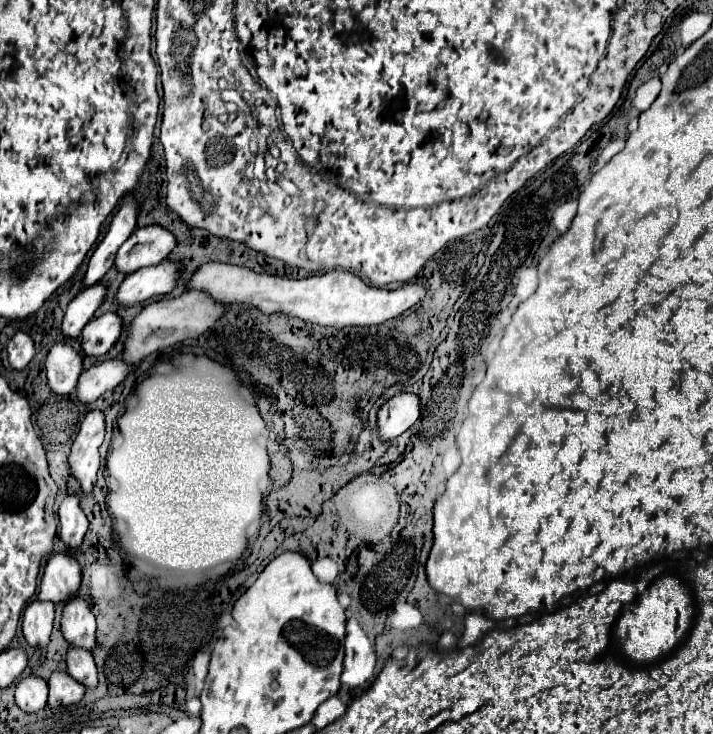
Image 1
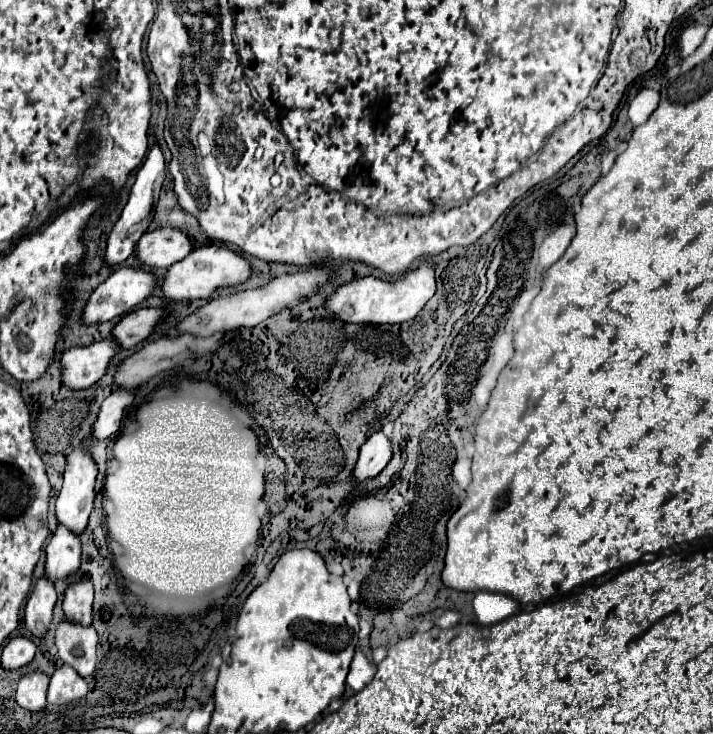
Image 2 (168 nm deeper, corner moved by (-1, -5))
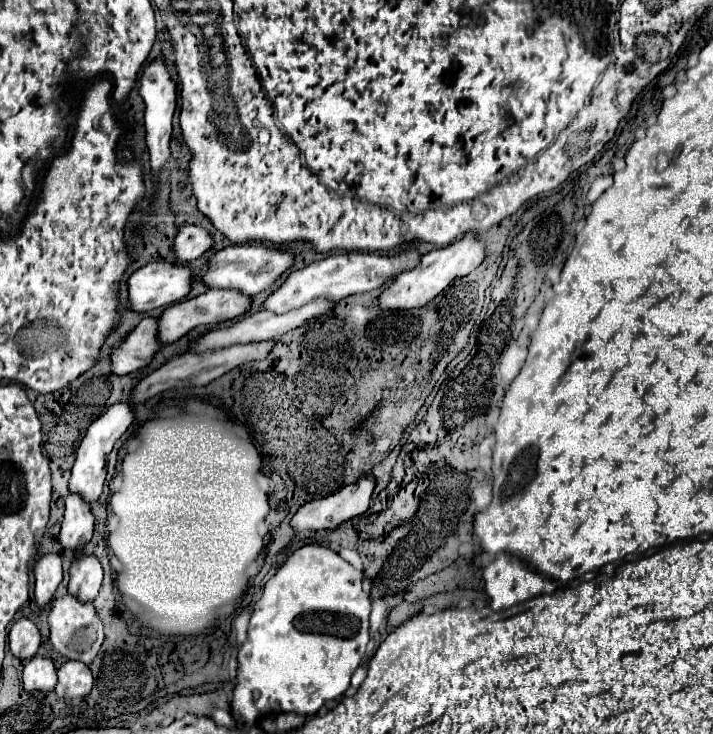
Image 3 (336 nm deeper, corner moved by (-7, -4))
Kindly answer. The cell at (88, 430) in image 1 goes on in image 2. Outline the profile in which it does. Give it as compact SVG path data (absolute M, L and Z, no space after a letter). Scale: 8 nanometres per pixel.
M118 388L102 402L102 410L94 422L94 434L92 434L96 442L108 436L114 436L120 430L124 410L134 402L134 396L136 396L136 390Z

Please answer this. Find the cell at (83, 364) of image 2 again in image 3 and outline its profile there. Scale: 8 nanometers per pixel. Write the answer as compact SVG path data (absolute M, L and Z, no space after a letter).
M144 317L122 341L110 351L110 375L128 375L150 363L158 351L156 319Z

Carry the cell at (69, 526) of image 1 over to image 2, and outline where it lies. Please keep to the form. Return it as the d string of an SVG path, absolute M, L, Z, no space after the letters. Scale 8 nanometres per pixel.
M84 444L72 448L66 460L64 484L56 498L56 516L60 524L70 526L76 534L82 534L94 504L98 466L90 454L90 448Z

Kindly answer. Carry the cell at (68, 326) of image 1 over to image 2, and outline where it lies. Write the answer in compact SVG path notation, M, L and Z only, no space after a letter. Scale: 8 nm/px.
M120 268L94 290L84 308L82 322L98 324L124 316L152 296L156 286L156 276L150 270Z

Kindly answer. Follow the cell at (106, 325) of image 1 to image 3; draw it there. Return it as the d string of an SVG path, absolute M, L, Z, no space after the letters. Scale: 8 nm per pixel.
M210 289L198 297L178 301L178 303L166 307L162 311L162 315L158 317L158 341L160 343L178 341L182 335L186 335L188 331L192 331L198 325L212 325L212 323L220 323L226 319L234 319L234 317L242 315L248 307L250 307L250 297L244 297L238 291L226 291L226 289L224 291Z

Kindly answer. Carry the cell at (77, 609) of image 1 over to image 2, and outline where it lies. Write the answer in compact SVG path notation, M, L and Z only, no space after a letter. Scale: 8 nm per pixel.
M88 578L70 584L64 592L64 604L62 604L66 618L86 626L92 624L92 598L94 598L94 586Z

